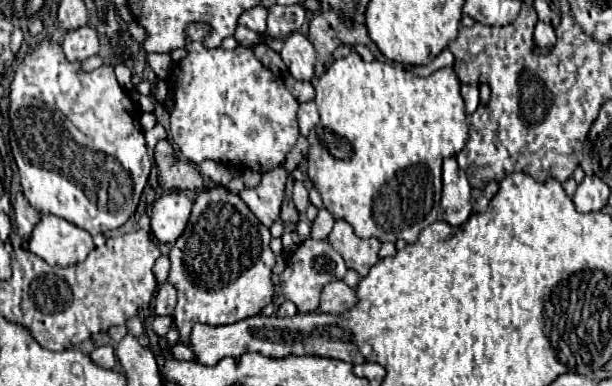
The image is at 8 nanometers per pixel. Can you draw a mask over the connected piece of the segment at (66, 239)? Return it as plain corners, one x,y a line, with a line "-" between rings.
43,215
29,237
29,251
57,267
83,261
91,249
93,239
87,231
55,215

